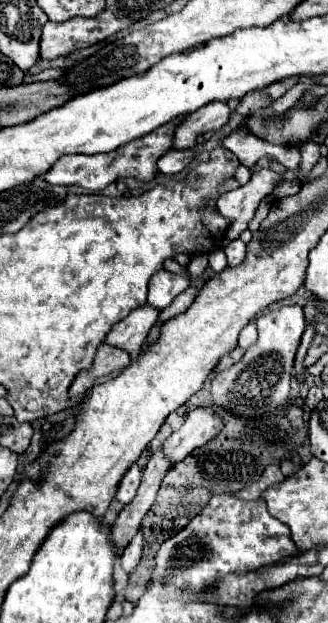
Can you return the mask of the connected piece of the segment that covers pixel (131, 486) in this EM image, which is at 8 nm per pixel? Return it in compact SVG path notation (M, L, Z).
M132 465L132 467L128 469L128 473L122 477L120 487L118 487L118 493L116 493L116 499L118 499L122 505L126 505L126 503L130 503L130 501L134 499L136 491L138 491L138 485L140 485L140 475L142 475L140 467L138 467L138 465Z

